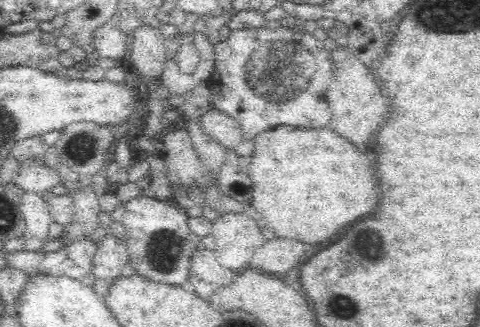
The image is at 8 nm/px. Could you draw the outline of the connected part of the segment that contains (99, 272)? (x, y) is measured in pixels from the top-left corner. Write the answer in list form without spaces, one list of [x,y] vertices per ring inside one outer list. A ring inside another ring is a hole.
[[[106,240],[106,244],[100,248],[100,252],[94,256],[94,276],[98,280],[116,280],[124,266],[129,263],[129,254],[126,252],[126,246],[122,242]],[[118,250],[118,254],[116,254]]]

